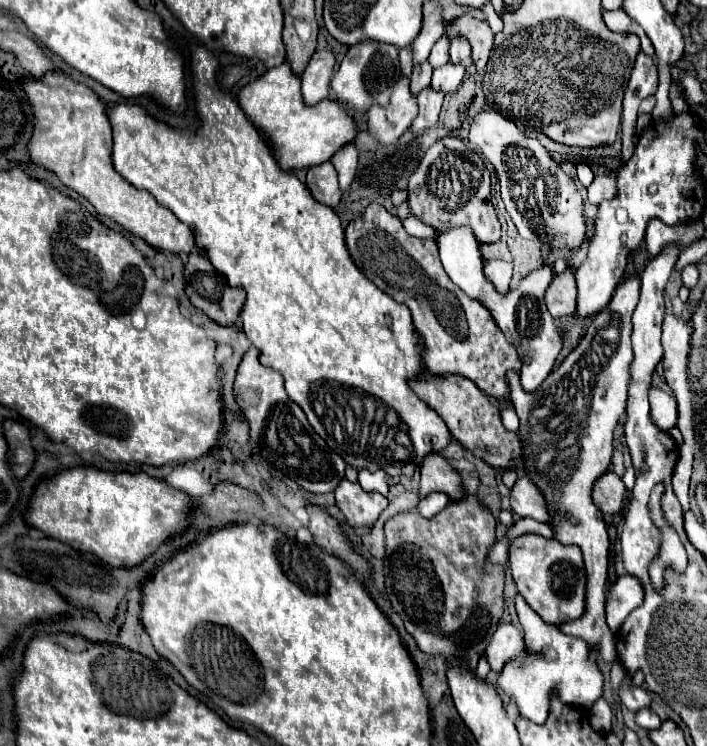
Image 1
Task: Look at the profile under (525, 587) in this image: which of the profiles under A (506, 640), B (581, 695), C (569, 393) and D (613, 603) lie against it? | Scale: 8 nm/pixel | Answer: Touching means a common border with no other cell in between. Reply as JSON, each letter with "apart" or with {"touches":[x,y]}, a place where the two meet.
{"A":"apart","B":{"touches":[535,612]},"C":{"touches":[585,577]},"D":"apart"}

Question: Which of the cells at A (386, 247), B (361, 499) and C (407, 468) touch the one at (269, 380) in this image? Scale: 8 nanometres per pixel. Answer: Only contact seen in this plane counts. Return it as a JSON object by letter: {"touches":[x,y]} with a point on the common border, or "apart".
{"A":"apart","B":{"touches":[337,484]},"C":{"touches":[298,405]}}

